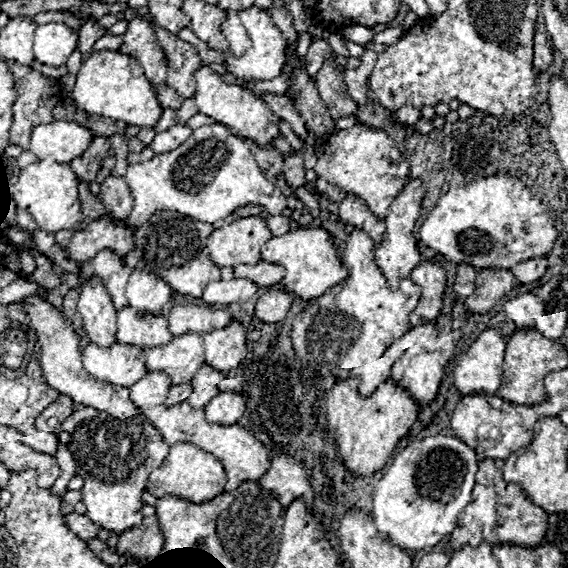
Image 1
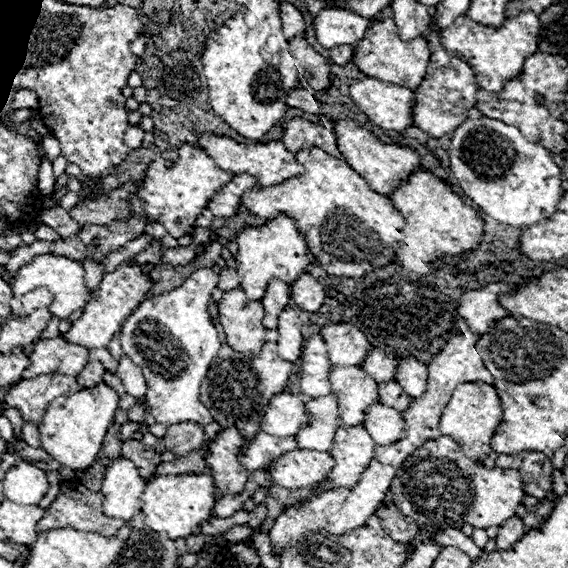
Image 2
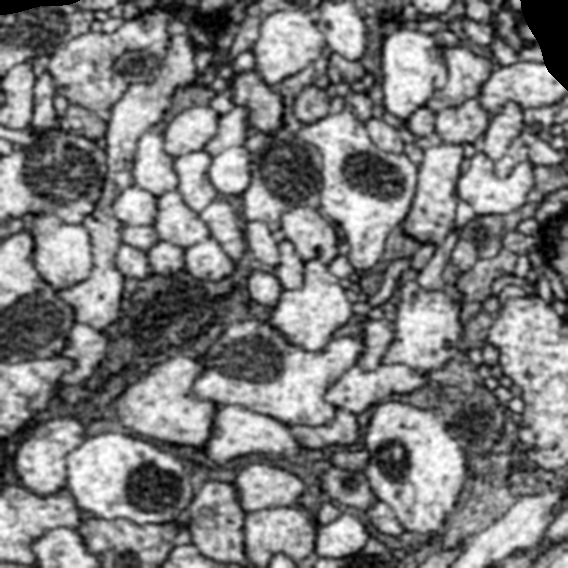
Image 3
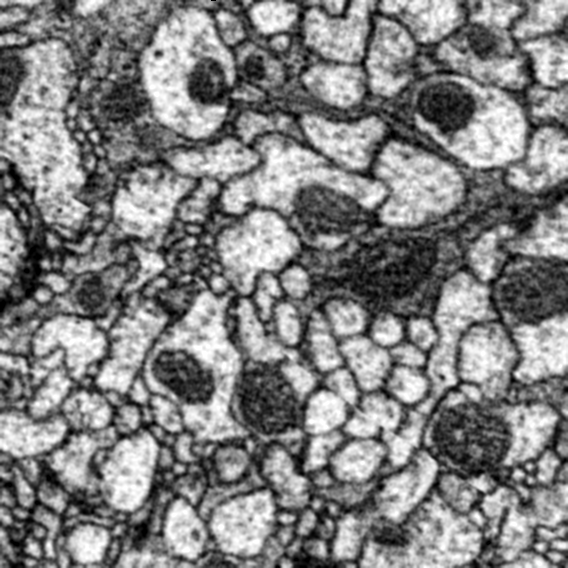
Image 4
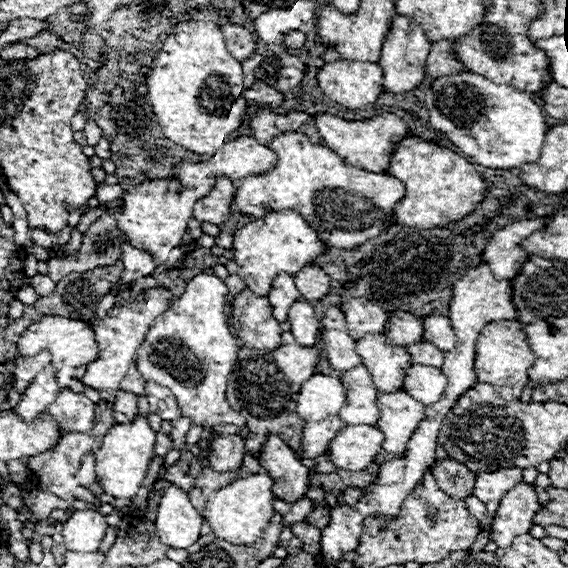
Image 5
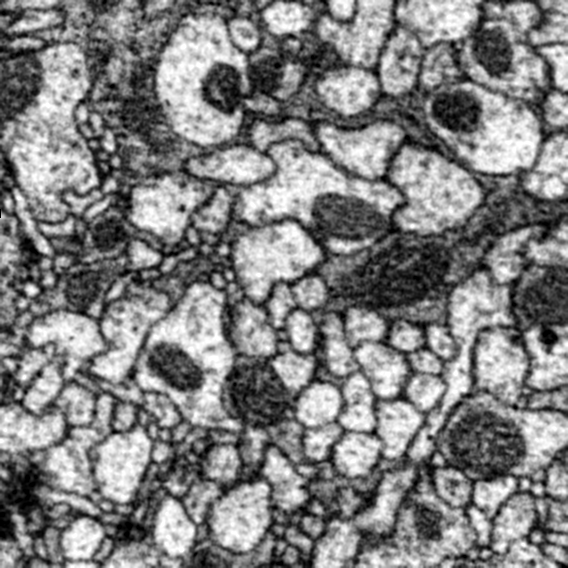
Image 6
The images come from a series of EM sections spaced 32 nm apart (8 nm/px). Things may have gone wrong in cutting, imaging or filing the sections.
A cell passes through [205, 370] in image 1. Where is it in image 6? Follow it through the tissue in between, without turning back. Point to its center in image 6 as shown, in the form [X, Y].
[404, 337]

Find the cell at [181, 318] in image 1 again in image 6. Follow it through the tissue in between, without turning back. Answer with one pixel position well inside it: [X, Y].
[339, 358]

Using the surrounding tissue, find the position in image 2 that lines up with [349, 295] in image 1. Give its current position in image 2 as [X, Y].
[305, 215]

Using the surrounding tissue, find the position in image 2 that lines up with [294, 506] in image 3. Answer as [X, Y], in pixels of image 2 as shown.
[369, 74]

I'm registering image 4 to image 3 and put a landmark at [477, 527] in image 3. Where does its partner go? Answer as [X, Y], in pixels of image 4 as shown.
[137, 0]

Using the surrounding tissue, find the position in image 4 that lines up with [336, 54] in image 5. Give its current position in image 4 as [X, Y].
[322, 55]

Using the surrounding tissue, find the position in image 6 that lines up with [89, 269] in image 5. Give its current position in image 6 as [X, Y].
[93, 262]

